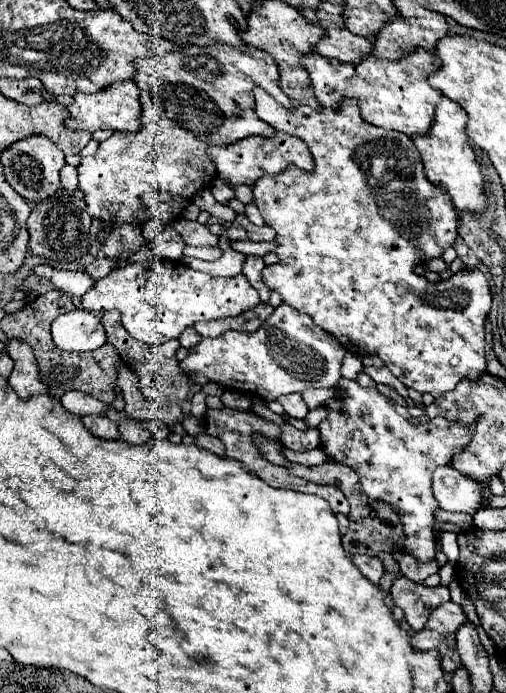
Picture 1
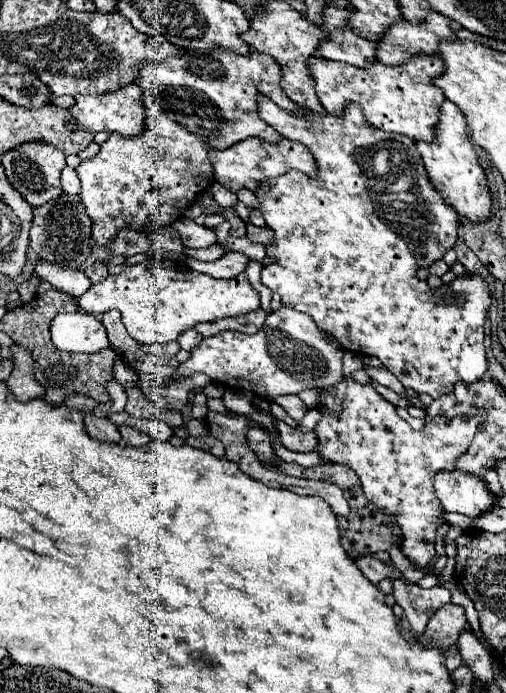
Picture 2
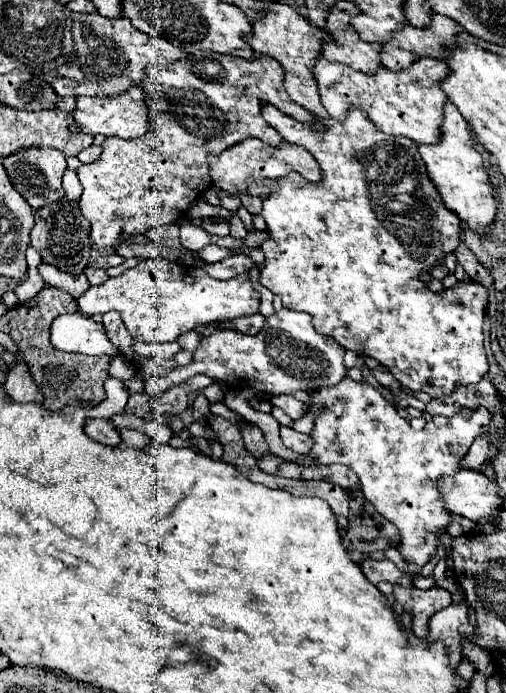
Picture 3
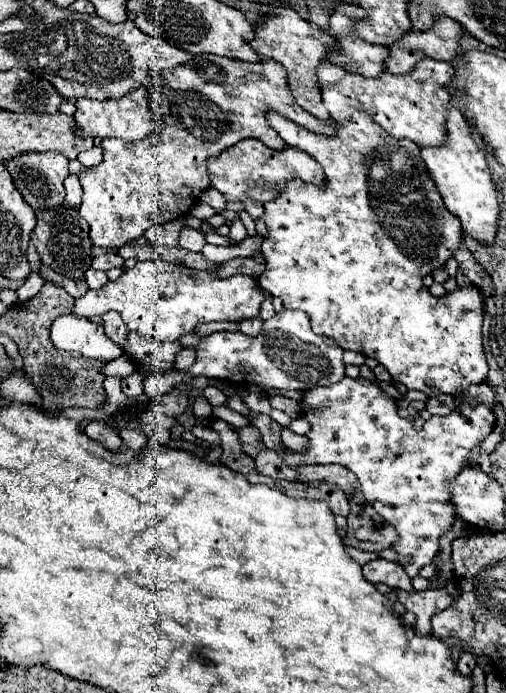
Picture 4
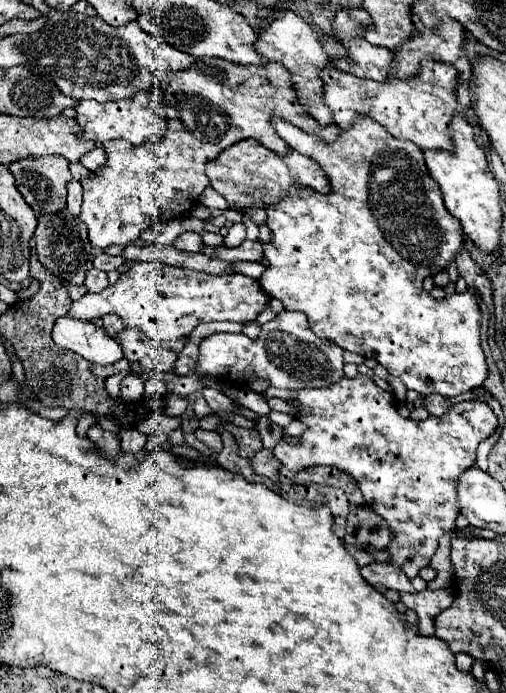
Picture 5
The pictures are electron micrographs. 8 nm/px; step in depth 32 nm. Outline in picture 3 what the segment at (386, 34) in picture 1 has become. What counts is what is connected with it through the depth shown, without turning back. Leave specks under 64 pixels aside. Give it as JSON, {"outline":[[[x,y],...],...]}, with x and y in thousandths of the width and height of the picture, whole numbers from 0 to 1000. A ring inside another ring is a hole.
{"outline":[[[854,20],[854,32],[838,40],[794,35],[783,46],[775,46],[775,55],[759,61],[751,89],[771,101],[791,101],[834,81],[881,84],[877,66],[901,63],[901,49],[901,32],[870,20]]]}

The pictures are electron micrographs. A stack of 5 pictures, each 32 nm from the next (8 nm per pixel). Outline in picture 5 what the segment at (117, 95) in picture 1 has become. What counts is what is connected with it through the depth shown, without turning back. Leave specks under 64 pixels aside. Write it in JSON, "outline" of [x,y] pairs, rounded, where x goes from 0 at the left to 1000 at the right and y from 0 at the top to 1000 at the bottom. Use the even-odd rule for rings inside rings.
{"outline":[[[269,133],[269,139],[233,147],[190,147],[190,144],[158,144],[150,153],[150,176],[162,185],[162,193],[178,202],[209,205],[225,199],[245,199],[261,208],[281,208],[289,202],[316,202],[324,196],[328,173],[320,162],[296,156],[296,136]]]}

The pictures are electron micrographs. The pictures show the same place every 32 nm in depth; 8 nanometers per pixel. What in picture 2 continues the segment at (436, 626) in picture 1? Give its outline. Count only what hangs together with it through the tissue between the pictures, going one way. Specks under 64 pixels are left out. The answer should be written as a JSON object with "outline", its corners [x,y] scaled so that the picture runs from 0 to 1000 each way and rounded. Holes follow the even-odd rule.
{"outline":[[[889,874],[889,877],[874,877],[862,880],[850,895],[846,903],[838,909],[838,915],[822,918],[822,929],[830,929],[834,935],[874,935],[877,947],[881,947],[881,964],[889,970],[897,970],[909,961],[909,944],[901,935],[905,926],[905,915],[913,912],[913,906],[925,906],[925,895],[917,889],[917,877],[913,874]]]}

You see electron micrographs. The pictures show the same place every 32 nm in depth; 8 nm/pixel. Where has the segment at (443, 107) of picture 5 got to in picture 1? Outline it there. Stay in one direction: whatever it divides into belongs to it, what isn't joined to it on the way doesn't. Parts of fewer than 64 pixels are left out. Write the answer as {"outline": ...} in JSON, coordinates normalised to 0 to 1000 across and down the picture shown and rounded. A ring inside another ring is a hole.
{"outline":[[[822,69],[814,78],[791,87],[751,87],[723,78],[708,92],[680,92],[656,84],[640,84],[625,75],[609,75],[593,81],[593,89],[613,110],[617,133],[632,150],[656,156],[668,153],[676,139],[692,139],[708,147],[711,165],[727,179],[783,188],[810,199],[850,188],[858,156],[874,136],[846,121],[846,107],[870,95],[870,87],[838,69]]]}

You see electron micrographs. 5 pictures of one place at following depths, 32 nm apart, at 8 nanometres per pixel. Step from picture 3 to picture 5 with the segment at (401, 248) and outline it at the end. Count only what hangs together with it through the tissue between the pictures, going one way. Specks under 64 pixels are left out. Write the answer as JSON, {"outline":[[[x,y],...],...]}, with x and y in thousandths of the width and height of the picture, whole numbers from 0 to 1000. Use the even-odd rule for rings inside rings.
{"outline":[[[700,167],[696,182],[688,188],[676,188],[668,202],[656,205],[656,208],[640,208],[640,202],[632,202],[628,196],[617,196],[617,193],[601,190],[597,185],[585,185],[581,179],[569,179],[565,173],[538,173],[538,182],[545,182],[549,196],[557,202],[565,202],[565,208],[573,214],[585,214],[593,222],[605,222],[605,225],[617,225],[617,231],[628,231],[628,237],[640,242],[640,248],[648,254],[656,277],[648,277],[648,283],[632,283],[632,277],[617,277],[617,271],[577,271],[577,277],[569,277],[569,283],[561,283],[561,289],[553,289],[553,294],[538,294],[538,300],[526,300],[526,309],[530,309],[526,323],[538,335],[538,349],[522,352],[522,372],[530,375],[530,384],[526,384],[526,392],[510,404],[518,418],[538,430],[557,433],[565,447],[601,450],[609,456],[613,473],[625,485],[660,491],[672,502],[715,511],[719,517],[739,517],[747,525],[755,525],[771,537],[771,543],[791,545],[802,554],[806,563],[822,563],[838,571],[850,571],[850,569],[905,571],[913,566],[933,563],[937,557],[949,557],[964,543],[964,528],[960,528],[957,505],[949,499],[949,462],[953,462],[953,453],[949,453],[945,433],[929,421],[917,421],[917,433],[909,433],[905,427],[862,433],[834,416],[834,404],[842,398],[858,398],[866,390],[877,390],[889,375],[897,375],[897,367],[909,361],[913,346],[917,346],[909,317],[901,317],[877,300],[870,271],[862,268],[862,263],[850,257],[850,251],[842,245],[834,216],[814,205],[787,202],[787,199],[771,196],[731,167]],[[747,320],[775,320],[775,346],[759,338],[759,332],[751,329]]]}

